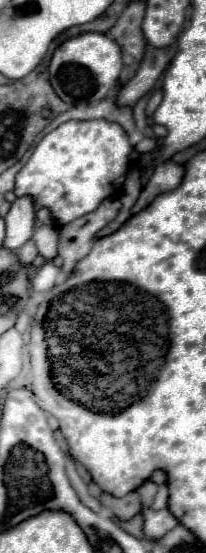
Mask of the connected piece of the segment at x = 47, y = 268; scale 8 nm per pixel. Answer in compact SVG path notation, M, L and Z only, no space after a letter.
M45 262L33 278L33 290L45 292L45 290L53 288L59 282L59 276L61 276L61 268L55 266L53 262Z

